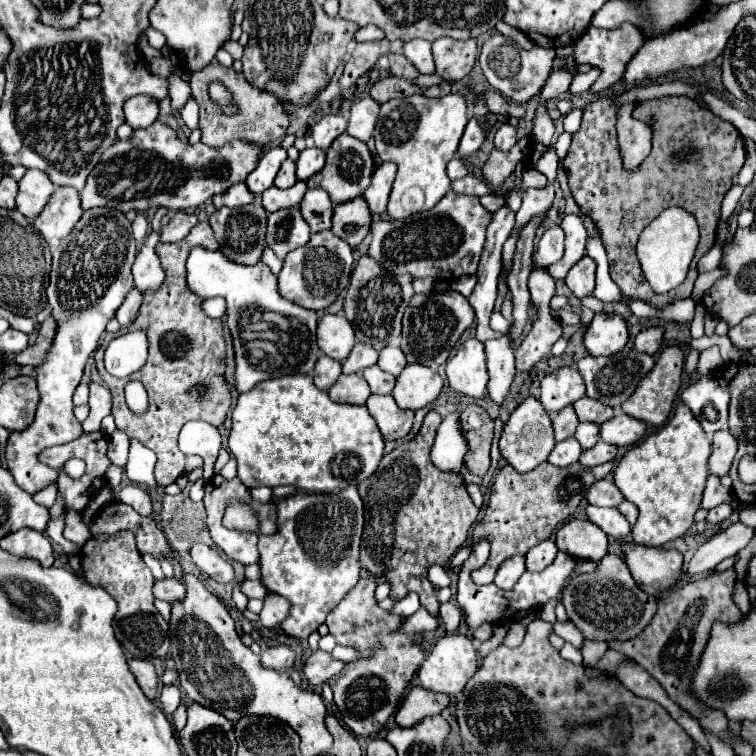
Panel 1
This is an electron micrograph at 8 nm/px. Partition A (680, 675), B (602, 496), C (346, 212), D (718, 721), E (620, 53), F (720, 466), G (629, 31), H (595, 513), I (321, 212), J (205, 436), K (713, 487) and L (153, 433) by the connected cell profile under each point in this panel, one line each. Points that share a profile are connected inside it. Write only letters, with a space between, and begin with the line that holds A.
A D
B
C
E G
F
H
I
J
K
L

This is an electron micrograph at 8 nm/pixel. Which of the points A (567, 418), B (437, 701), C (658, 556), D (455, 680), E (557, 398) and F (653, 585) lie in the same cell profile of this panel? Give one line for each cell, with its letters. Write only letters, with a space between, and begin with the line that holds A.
A
B
C F
D
E

